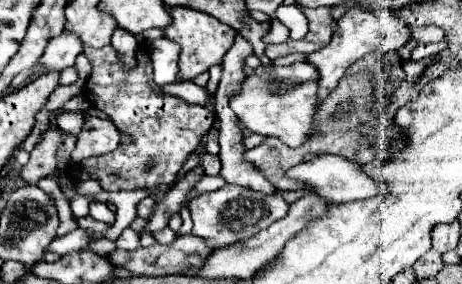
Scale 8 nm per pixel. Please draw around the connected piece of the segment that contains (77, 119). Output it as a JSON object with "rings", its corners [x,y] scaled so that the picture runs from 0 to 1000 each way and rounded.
{"rings":[[[134,394],[121,408],[121,437],[152,472],[169,472],[169,458],[177,451],[182,408],[186,408],[182,394]]]}

